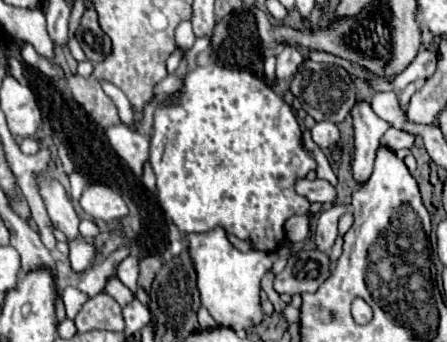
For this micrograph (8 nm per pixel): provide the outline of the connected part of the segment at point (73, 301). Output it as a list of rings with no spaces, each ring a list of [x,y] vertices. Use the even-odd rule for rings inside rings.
[[[68,286],[64,288],[64,304],[66,304],[66,316],[74,318],[82,304],[86,304],[86,300],[90,300],[90,296],[86,296],[84,292],[80,292],[76,286]]]

